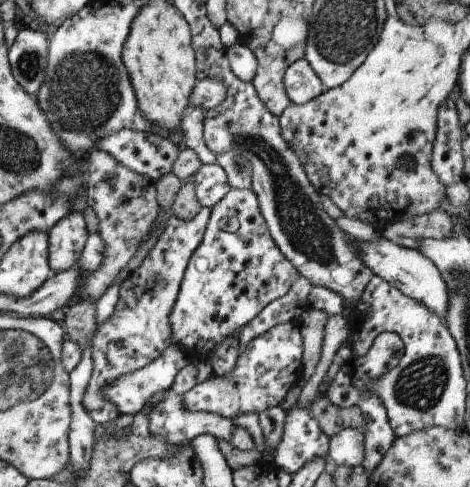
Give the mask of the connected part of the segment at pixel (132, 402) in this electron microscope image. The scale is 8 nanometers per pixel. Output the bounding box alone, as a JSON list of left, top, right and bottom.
[102,345,189,415]

